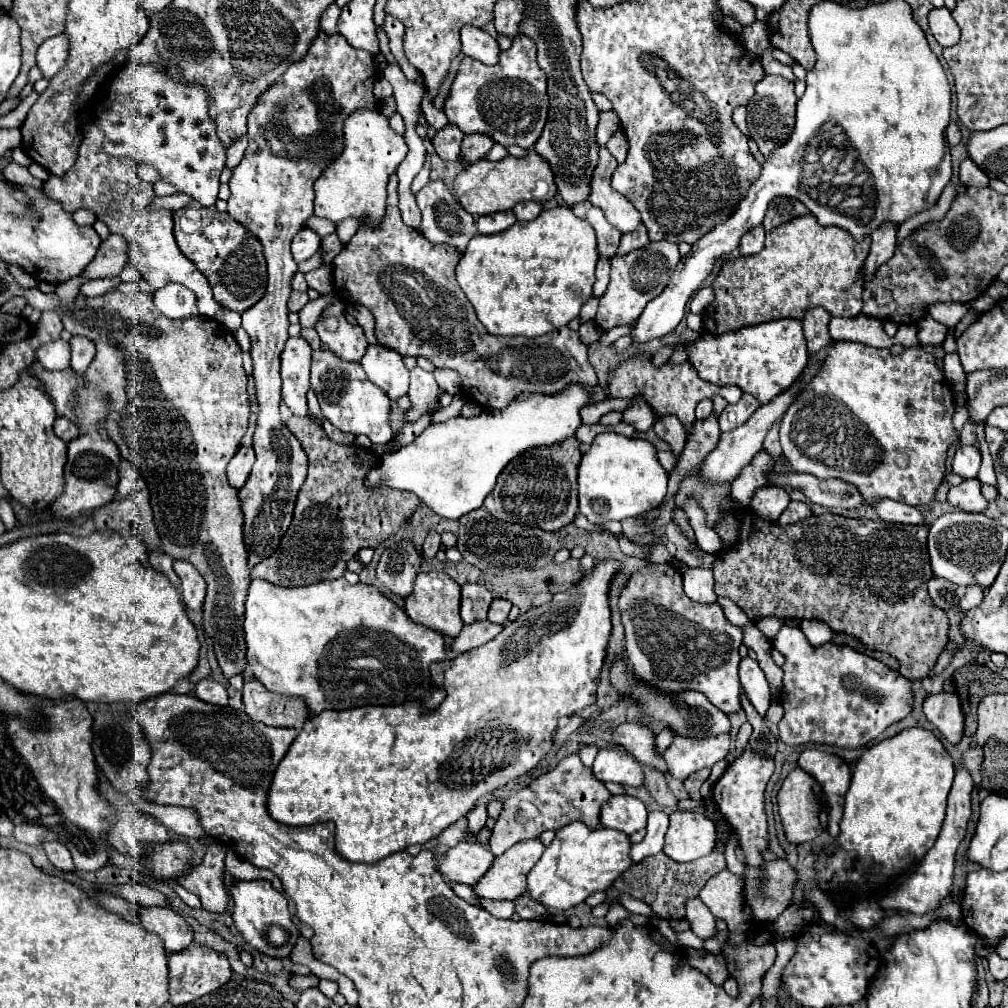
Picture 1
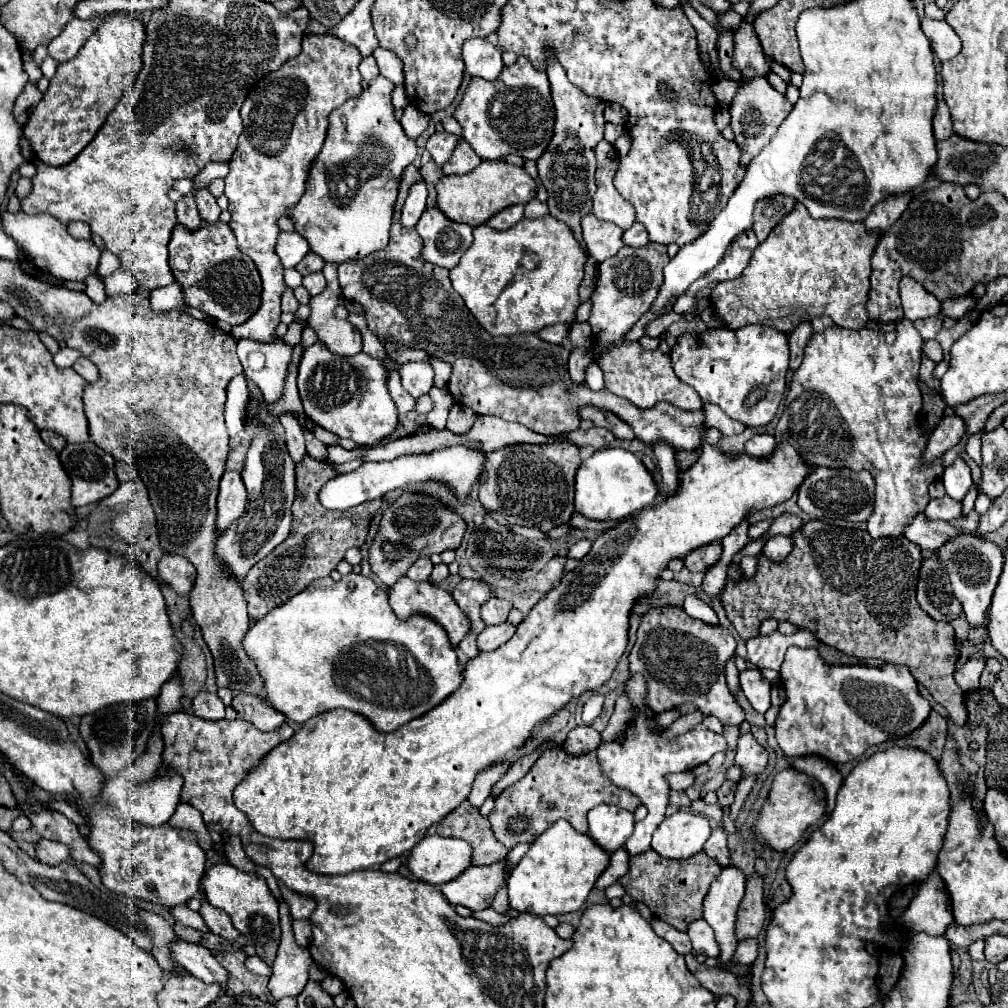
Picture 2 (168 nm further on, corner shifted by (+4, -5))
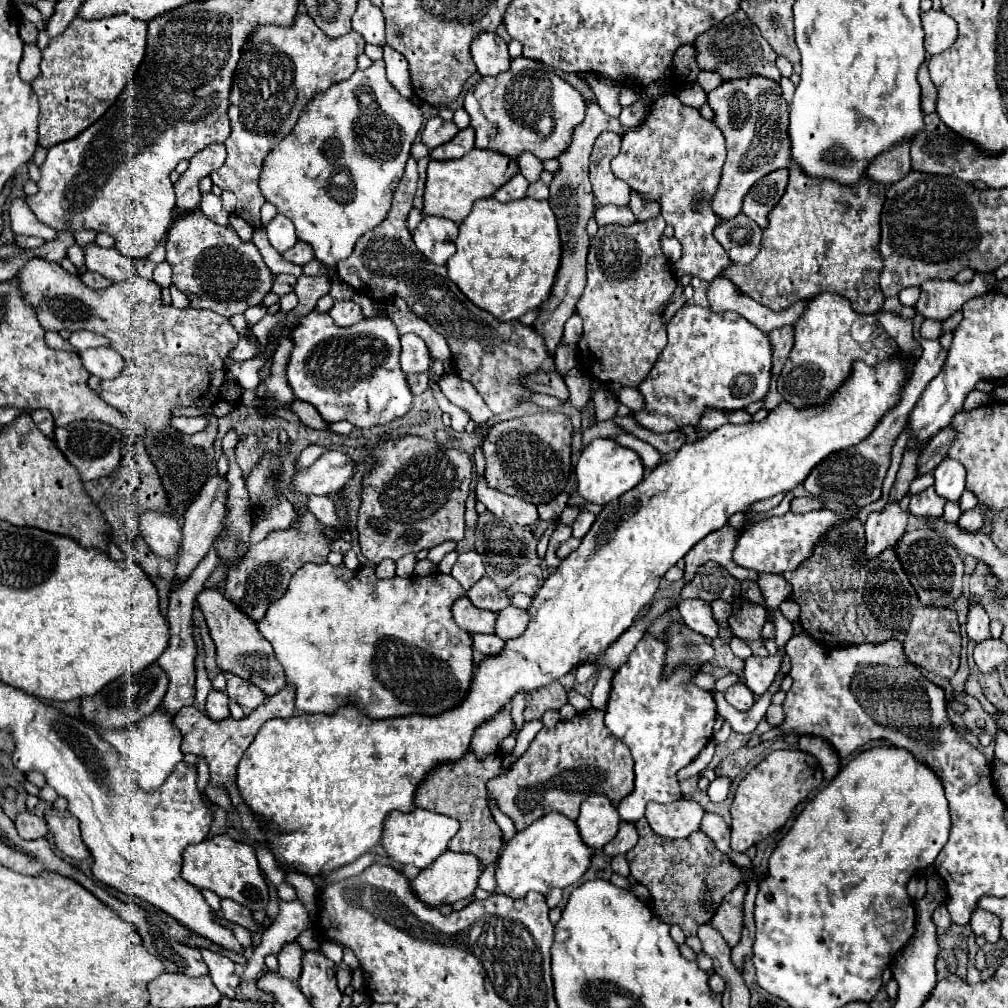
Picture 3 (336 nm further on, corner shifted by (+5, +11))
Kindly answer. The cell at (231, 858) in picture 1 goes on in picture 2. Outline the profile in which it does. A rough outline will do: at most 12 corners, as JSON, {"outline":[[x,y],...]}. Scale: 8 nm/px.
{"outline":[[280,902],[280,948],[268,982],[280,1000],[308,982],[310,950],[292,936],[288,904]]}

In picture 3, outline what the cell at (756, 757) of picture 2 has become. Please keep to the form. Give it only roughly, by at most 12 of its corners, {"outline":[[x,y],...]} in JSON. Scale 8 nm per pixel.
{"outline":[[775,680],[749,710],[735,710],[721,692],[715,694],[717,712],[741,734],[751,734],[763,720],[771,696],[779,690]]}

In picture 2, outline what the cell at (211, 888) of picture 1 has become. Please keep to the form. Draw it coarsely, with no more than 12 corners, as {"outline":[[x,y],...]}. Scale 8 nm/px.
{"outline":[[202,896],[200,914],[214,934],[236,940],[236,932],[228,914],[206,904]]}

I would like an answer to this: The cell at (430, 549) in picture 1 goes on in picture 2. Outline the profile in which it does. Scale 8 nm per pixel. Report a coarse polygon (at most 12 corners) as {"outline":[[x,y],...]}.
{"outline":[[420,558],[406,572],[414,582],[426,582],[432,572],[430,558]]}

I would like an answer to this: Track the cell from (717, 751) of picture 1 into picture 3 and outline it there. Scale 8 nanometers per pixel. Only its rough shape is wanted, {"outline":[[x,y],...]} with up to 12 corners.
{"outline":[[645,636],[611,680],[605,726],[629,746],[633,824],[681,798],[677,770],[713,736],[713,696],[661,680]]}

